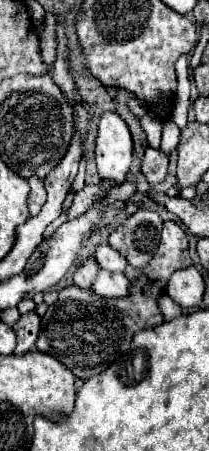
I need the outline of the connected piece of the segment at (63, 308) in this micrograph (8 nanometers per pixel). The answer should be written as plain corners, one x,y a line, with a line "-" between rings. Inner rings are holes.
164,222
164,234
156,254
144,270
126,268
130,288
136,288
128,298
114,300
102,298
92,290
80,290
78,286
68,286
60,290
60,298
56,304
48,306
48,312
42,316
42,328
38,336
38,350
54,356
64,366
72,370
76,378
90,378
104,372
112,362
116,362
130,346
130,340
136,332
156,328
164,322
156,298
164,294
170,276
176,270
190,266
188,252
188,236
176,222

